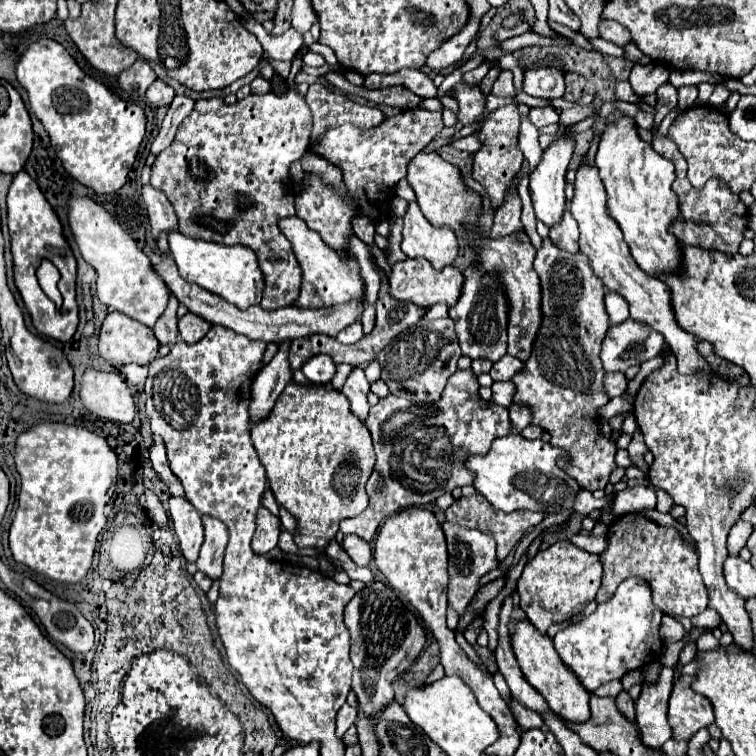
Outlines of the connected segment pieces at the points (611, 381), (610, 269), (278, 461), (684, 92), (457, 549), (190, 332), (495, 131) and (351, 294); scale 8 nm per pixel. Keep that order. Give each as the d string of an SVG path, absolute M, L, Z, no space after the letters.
M609 372L609 374L605 374L603 384L605 384L605 390L607 390L609 398L613 398L613 396L621 396L625 392L627 378L621 372Z
M583 158L579 168L577 168L577 176L575 176L575 196L569 204L571 208L571 216L577 220L579 230L581 230L581 238L579 238L579 246L581 252L589 258L595 274L603 280L603 284L609 290L619 292L627 304L629 304L629 312L633 320L639 320L643 324L649 324L651 328L655 328L657 332L661 332L665 336L665 342L669 344L671 352L677 356L677 364L679 364L679 372L683 374L707 374L707 376L717 376L709 364L699 356L695 344L695 336L681 330L679 324L675 322L675 314L671 308L671 292L667 288L665 282L661 282L655 276L647 276L637 264L635 260L631 260L629 248L623 240L621 228L615 224L613 216L607 212L607 198L605 198L605 188L603 182L599 180L597 168L593 162L589 162L589 158Z
M289 382L271 410L271 416L251 428L251 442L267 470L269 488L273 490L277 504L297 520L297 528L293 532L297 548L325 550L331 538L339 532L339 522L355 518L367 508L365 482L369 480L375 464L373 442L365 424L351 414L349 400L341 392L325 386L301 386Z
M695 86L677 88L677 94L679 94L679 110L687 110L697 100L697 88Z
M443 522L441 524L445 536L447 536L447 552L449 552L449 604L457 610L457 614L463 614L469 602L473 600L475 592L479 590L479 580L485 576L489 570L497 568L497 556L495 556L495 540L491 536L463 528L459 524Z
M187 312L187 314L179 320L179 334L181 334L181 338L183 338L187 344L193 344L193 342L201 340L201 338L207 334L209 328L211 328L209 322L205 322L203 318L199 318L199 316L191 314L191 312Z
M509 104L509 106L495 110L487 120L483 120L483 126L477 132L483 146L473 158L473 178L485 188L493 208L499 208L499 204L503 204L503 200L507 196L507 188L511 188L515 172L519 172L519 168L523 164L523 154L517 146L519 124L521 124L521 118L519 118L517 106Z
M293 216L293 218L283 218L279 220L279 230L283 236L291 242L293 254L301 266L303 280L299 288L299 296L293 306L299 308L321 308L321 306L333 306L333 304L343 304L343 302L363 302L363 280L359 276L359 264L355 256L349 256L347 260L341 260L323 240L321 236L307 228L307 224Z

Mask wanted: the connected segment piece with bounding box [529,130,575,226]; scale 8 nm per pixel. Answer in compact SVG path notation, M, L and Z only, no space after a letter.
M559 130L557 136L559 138L555 140L555 144L545 150L543 160L529 176L535 216L549 226L559 224L559 218L563 218L565 212L565 172L575 146L571 134Z

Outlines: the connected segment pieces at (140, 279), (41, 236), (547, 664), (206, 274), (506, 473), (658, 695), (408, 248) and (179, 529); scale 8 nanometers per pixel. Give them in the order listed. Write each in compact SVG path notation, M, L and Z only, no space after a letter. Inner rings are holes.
M87 196L69 198L69 230L79 246L79 252L87 264L97 272L97 296L105 306L127 314L129 318L153 326L165 312L169 302L169 290L163 280L153 272L149 258L135 244L135 240L113 220L113 216Z
M19 172L15 174L9 192L7 192L7 226L9 226L9 236L11 236L11 254L13 254L13 270L15 270L15 286L25 302L27 312L31 314L33 326L37 328L39 334L59 340L59 342L67 342L73 338L77 324L79 324L79 308L75 302L75 276L77 276L77 262L75 256L61 232L61 222L55 216L53 208L49 206L49 202L45 200L45 196L41 194L39 186L35 184L35 180L27 174L27 172ZM41 260L49 260L57 266L57 270L61 272L59 278L59 292L63 296L63 306L61 310L57 310L57 306L45 296L45 292L41 290L39 282L37 282L37 268L41 266Z
M519 620L515 624L515 632L509 636L509 642L515 652L521 674L545 698L549 708L567 722L585 722L589 716L591 694L581 686L577 676L571 670L567 670L567 666L559 660L559 654L553 648L553 640L547 634L541 634L529 620Z
M169 234L169 250L179 268L179 274L193 284L229 300L237 308L249 308L261 302L263 294L263 274L259 272L257 256L251 248L245 246L223 246L205 240L193 240L183 234Z
M511 434L493 440L487 456L467 456L467 468L475 472L473 488L497 510L543 510L545 514L553 514L559 508L573 508L573 498L581 490L573 478L557 468L555 460L559 456L563 456L563 450L543 440L527 440L521 434Z
M661 668L657 682L643 682L641 696L635 704L641 740L649 748L661 748L671 738L667 722L667 700L673 686L673 668Z
M409 202L403 216L401 250L407 258L425 258L435 270L449 266L457 258L457 240L451 228L435 228L419 210L417 202Z
M169 498L169 512L175 534L179 538L181 554L187 562L195 562L199 556L199 548L203 544L203 524L199 512L191 506L187 498Z

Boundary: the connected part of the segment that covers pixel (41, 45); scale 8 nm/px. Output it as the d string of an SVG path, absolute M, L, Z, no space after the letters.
M39 40L17 62L17 80L29 94L33 114L49 132L51 146L65 170L97 194L125 186L145 136L145 112L121 100L105 84L87 76L71 54L55 40Z

